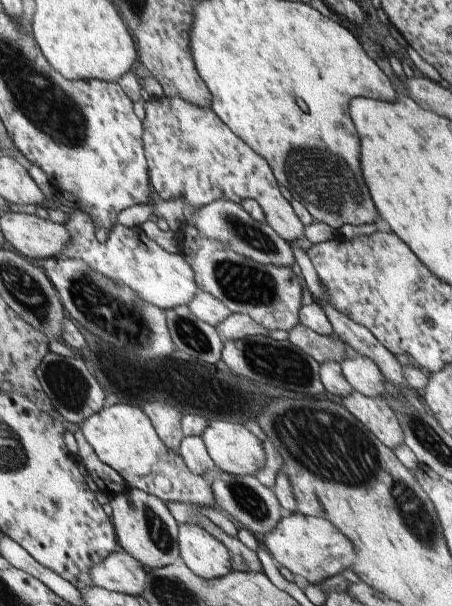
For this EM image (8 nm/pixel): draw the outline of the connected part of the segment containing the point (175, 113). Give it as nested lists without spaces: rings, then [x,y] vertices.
[[[180,97],[151,98],[144,104],[146,156],[151,172],[151,181],[162,200],[181,198],[186,206],[199,209],[218,199],[233,200],[240,203],[244,199],[254,199],[265,214],[265,222],[276,231],[278,236],[289,242],[304,236],[304,225],[295,215],[294,209],[278,187],[270,165],[250,148],[221,118],[210,108],[196,106]]]

